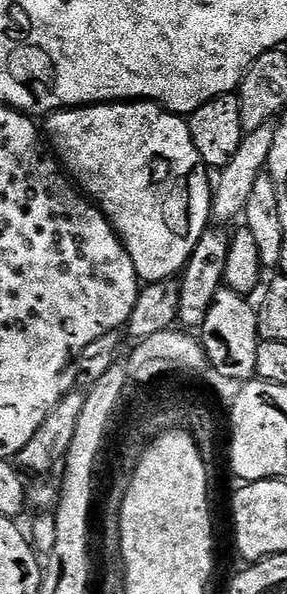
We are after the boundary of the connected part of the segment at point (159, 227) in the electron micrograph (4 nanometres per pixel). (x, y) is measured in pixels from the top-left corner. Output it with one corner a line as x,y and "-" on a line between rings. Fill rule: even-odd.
120,101
118,103
96,103
86,107
64,107
63,110
52,111
50,115
46,116
45,123
47,123
45,139
50,150
55,158
59,160
64,172
77,184
79,190
110,221
112,229
119,234
120,241
125,245
140,280
144,284
149,284
176,278
186,267
197,241
201,241
201,237
209,229
209,224
212,222
211,196
213,194
213,183
210,178
207,180
209,168
201,161
201,157
197,153
197,145
193,145
193,137
189,133
187,119
150,101

